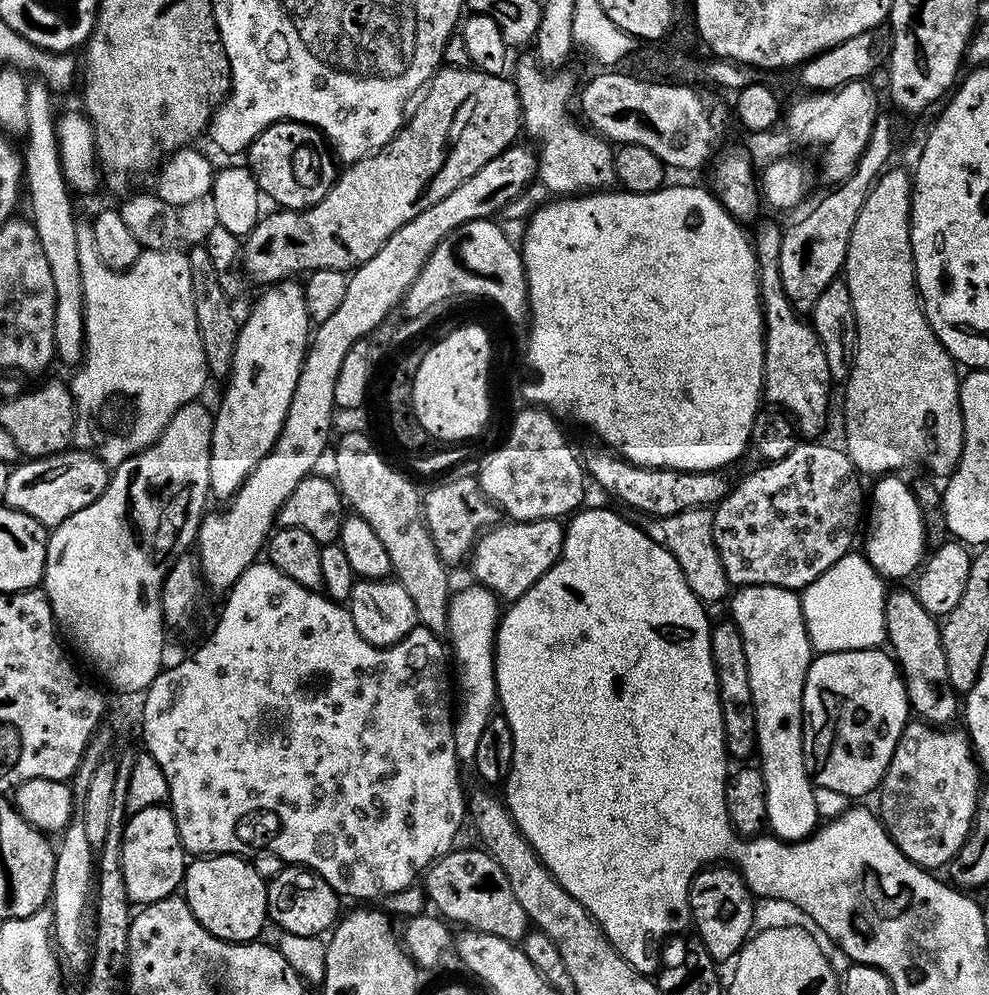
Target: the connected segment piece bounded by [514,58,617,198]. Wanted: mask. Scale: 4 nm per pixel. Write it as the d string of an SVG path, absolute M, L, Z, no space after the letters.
M529 58L517 66L514 83L520 93L523 131L529 132L540 143L538 180L560 198L611 189L617 183L612 165L613 145L583 123L575 124L568 117L568 103L571 100L573 103L578 88L568 70L556 70L549 74L535 59Z

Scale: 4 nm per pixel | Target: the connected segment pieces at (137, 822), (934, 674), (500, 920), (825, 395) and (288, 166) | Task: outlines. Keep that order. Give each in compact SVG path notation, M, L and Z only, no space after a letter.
M155 804L146 810L131 813L125 819L122 834L122 882L126 884L126 894L133 905L153 904L173 895L183 885L185 867L186 853L180 841L176 819L172 817L171 807Z
M896 590L885 597L884 604L884 627L885 637L890 647L891 653L904 678L904 688L907 690L908 704L911 711L918 715L924 722L934 726L949 725L955 716L957 719L960 704L957 695L951 691L949 686L949 674L946 667L945 651L942 650L940 627L937 619L918 602L913 591Z
M464 848L461 852L449 850L423 873L422 884L424 880L424 888L437 908L433 909L453 925L456 923L460 924L456 926L467 926L476 932L494 934L503 940L523 941L530 928L528 915L522 906L518 906L518 898L514 898L514 890L510 890L502 866L498 866L487 852L476 848Z
M764 224L752 240L756 251L756 269L764 316L762 396L767 403L772 403L769 405L781 406L796 419L799 435L803 439L816 440L821 437L820 434L826 426L833 379L821 340L811 323L808 323L786 298L780 272L782 236L780 226Z
M279 120L263 128L248 145L247 156L247 167L259 191L281 209L311 207L323 199L337 180L338 164L323 132L297 120Z

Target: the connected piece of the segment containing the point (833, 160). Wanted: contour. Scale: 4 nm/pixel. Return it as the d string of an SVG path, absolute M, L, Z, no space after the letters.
M851 80L843 88L808 94L805 97L805 100L798 101L789 112L787 109L788 132L800 144L824 144L824 176L828 180L836 180L832 182L843 182L866 150L866 142L870 142L870 132L874 130L874 122L878 115L876 92L864 80Z

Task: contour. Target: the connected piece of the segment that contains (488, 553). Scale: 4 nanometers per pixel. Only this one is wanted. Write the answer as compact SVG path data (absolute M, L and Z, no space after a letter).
M559 519L514 520L489 527L472 545L470 565L476 579L473 581L491 590L501 601L522 598L522 594L558 562L564 545L564 530L565 525Z

